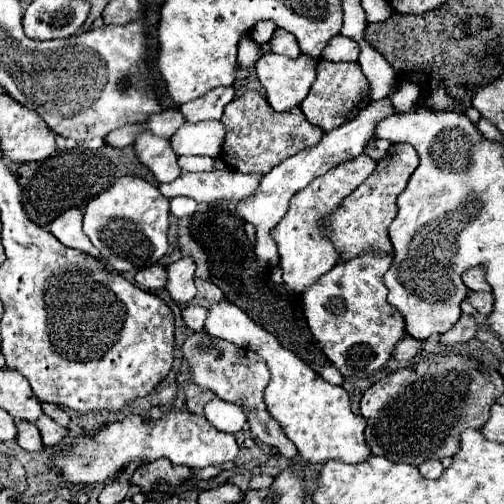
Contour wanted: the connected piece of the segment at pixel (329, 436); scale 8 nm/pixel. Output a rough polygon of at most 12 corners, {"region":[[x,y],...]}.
{"region":[[214,303],[208,335],[272,375],[268,413],[304,461],[370,455],[366,421],[240,307]]}

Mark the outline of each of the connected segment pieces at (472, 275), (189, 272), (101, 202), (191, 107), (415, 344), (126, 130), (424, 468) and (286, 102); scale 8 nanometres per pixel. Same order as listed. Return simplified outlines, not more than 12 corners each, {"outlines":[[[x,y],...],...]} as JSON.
{"outlines":[[[480,267],[464,273],[462,281],[470,291],[490,291]],[[190,257],[168,265],[166,291],[176,303],[196,295]],[[120,177],[84,233],[116,273],[168,253],[170,201]],[[216,87],[180,105],[188,123],[220,119],[236,97]],[[404,337],[394,351],[396,361],[408,361],[422,351],[422,341]],[[124,125],[108,133],[106,143],[126,147],[138,137],[142,125]],[[440,461],[418,465],[422,477],[438,479],[444,471]],[[262,55],[256,75],[276,111],[298,107],[318,61]]]}

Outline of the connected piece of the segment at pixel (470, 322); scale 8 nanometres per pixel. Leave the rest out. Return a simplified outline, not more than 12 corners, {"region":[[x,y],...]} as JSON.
{"region":[[470,315],[440,335],[442,345],[466,343],[476,335]]}

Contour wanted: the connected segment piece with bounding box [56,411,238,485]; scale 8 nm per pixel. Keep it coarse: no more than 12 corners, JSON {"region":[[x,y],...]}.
{"region":[[130,415],[84,435],[56,467],[72,485],[104,483],[134,459],[190,469],[238,455],[204,417]]}

